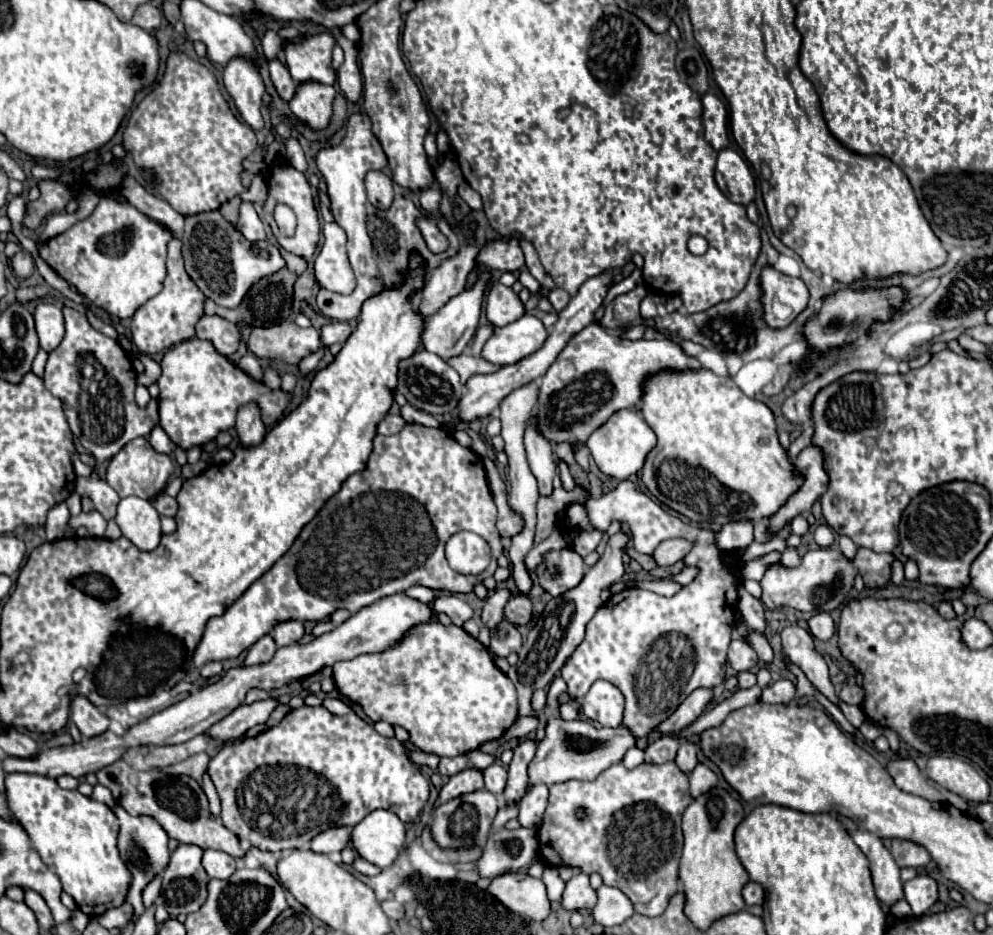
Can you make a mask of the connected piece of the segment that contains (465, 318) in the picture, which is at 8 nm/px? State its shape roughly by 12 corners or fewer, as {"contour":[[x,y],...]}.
{"contour":[[491,273],[427,317],[423,347],[445,361],[477,331]]}

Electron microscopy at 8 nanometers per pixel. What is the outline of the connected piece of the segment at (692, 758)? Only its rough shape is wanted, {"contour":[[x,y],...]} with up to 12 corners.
{"contour":[[681,741],[675,763],[691,773],[697,765],[697,745]]}

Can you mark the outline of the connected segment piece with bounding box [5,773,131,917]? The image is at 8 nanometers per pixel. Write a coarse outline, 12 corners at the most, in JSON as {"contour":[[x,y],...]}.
{"contour":[[9,773],[7,805],[91,917],[131,875],[107,805]]}

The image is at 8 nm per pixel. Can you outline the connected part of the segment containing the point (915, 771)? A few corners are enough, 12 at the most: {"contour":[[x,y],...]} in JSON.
{"contour":[[893,759],[887,771],[899,789],[927,801],[945,797],[913,759]]}

